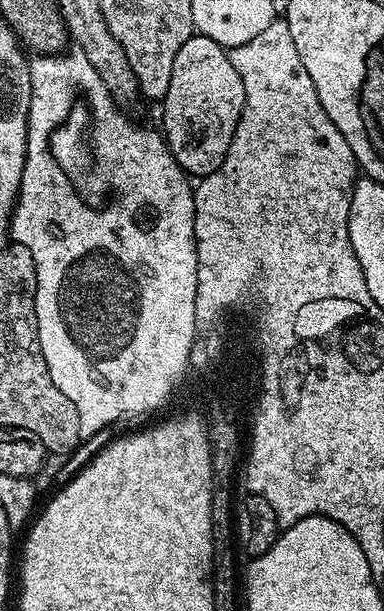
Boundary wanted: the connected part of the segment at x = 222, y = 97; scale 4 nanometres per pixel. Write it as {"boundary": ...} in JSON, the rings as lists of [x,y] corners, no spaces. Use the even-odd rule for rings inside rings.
{"boundary":[[[194,34],[182,42],[182,50],[174,57],[174,70],[170,70],[170,90],[166,90],[162,101],[164,128],[162,135],[168,142],[173,158],[184,168],[189,177],[209,176],[226,158],[234,130],[244,109],[244,83],[228,57],[228,49],[205,36]]]}

